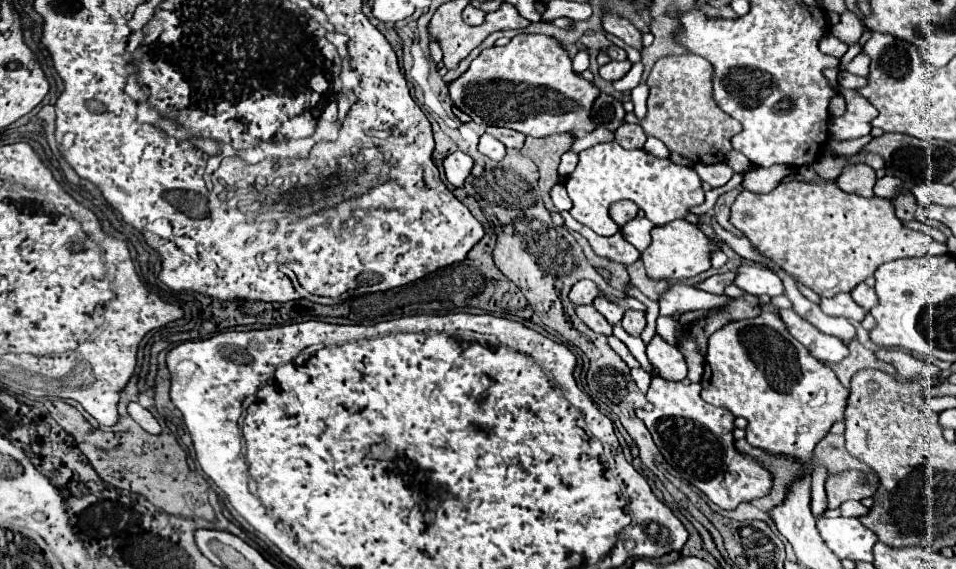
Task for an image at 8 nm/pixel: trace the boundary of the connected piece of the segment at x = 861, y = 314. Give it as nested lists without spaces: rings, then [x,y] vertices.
[[[848,293],[836,295],[834,299],[822,299],[820,309],[826,315],[836,315],[836,317],[846,317],[850,321],[862,321],[870,311],[860,307]]]

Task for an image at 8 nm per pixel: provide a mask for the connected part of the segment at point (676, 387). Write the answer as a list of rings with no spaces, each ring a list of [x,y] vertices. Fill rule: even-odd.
[[[652,377],[646,393],[648,407],[638,409],[636,415],[652,433],[664,459],[720,509],[736,509],[744,501],[764,497],[772,487],[772,475],[736,451],[732,429],[728,429],[728,409],[706,403],[700,391],[700,383],[684,385]]]

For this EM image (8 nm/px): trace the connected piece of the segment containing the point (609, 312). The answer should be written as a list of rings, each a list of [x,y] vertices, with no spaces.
[[[598,295],[596,299],[594,299],[594,303],[592,303],[604,317],[606,317],[606,321],[610,323],[610,325],[616,325],[616,323],[620,323],[622,321],[622,315],[624,315],[624,309],[620,307],[620,305],[616,305],[616,303],[612,303],[612,301],[608,301],[604,295]]]

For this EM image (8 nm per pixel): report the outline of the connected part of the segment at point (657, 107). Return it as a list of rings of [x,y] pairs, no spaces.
[[[694,53],[662,57],[656,61],[646,83],[650,85],[648,115],[644,121],[640,121],[646,135],[658,137],[670,151],[678,151],[682,157],[694,163],[720,163],[726,159],[724,155],[732,149],[730,139],[740,131],[740,123],[736,119],[730,119],[712,99],[712,69],[706,59]]]

